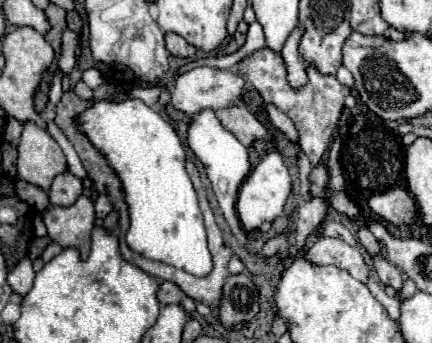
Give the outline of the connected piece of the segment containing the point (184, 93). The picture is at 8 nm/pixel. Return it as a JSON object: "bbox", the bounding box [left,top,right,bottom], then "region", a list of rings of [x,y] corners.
{"bbox":[172,68,244,114],"region":[[[194,68],[176,78],[172,90],[172,106],[186,114],[196,114],[204,108],[224,108],[240,100],[244,78],[230,70]]]}

